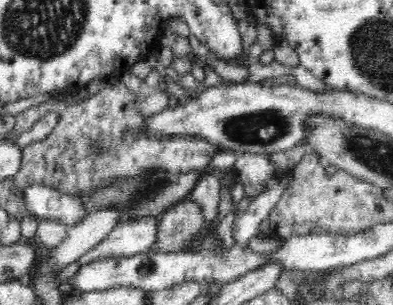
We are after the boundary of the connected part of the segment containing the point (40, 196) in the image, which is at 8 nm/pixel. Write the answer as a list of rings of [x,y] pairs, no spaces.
[[[42,184],[31,185],[25,190],[18,190],[18,195],[24,197],[26,207],[38,219],[49,219],[60,222],[67,227],[78,225],[86,217],[86,205],[81,201],[80,197],[71,196],[63,192],[59,192],[54,188]]]

